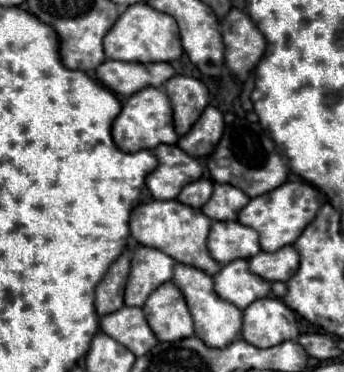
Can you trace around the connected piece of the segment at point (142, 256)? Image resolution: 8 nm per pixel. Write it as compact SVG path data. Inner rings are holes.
M137 245L131 259L131 273L125 287L125 305L143 307L147 297L173 277L175 259L155 247Z

